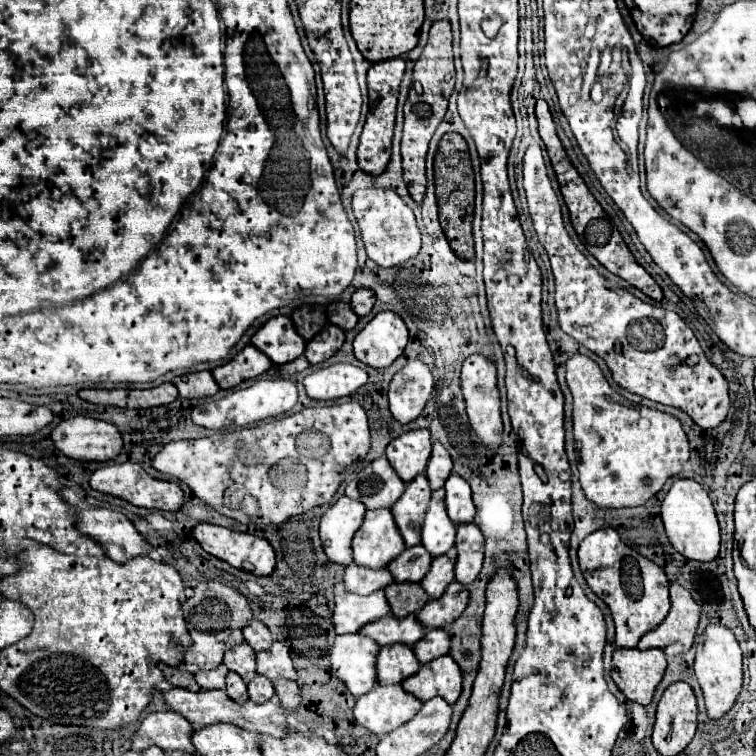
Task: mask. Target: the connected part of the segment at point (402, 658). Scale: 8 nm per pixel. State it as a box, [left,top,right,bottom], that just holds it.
[378,644,420,684]

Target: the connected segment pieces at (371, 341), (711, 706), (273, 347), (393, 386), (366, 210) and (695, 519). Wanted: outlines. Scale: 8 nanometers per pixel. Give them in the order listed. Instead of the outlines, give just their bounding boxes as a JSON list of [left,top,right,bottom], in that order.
[[354,312,408,368],[694,624,742,720],[252,316,306,364],[388,360,434,424],[352,188,420,268],[662,478,720,562]]

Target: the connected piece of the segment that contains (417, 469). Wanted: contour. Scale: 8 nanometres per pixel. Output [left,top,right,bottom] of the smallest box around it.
[386,428,430,482]

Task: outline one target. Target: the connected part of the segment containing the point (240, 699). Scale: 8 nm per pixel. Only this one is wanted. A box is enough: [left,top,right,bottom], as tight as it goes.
[226,672,248,704]

